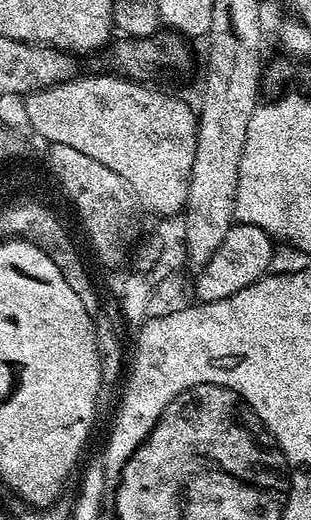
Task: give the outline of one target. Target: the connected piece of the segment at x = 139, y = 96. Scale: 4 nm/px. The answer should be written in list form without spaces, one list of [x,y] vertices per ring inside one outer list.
[[[80,74],[42,92],[31,92],[24,103],[32,132],[48,139],[48,144],[69,145],[101,161],[127,183],[144,212],[178,216],[187,206],[193,157],[197,153],[196,108],[175,95],[110,74]]]

